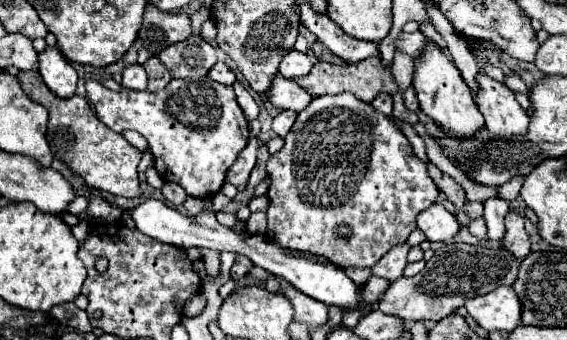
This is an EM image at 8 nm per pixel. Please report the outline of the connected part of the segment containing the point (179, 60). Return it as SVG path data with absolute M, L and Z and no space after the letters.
M190 36L158 54L172 78L202 78L216 64L216 50L200 36Z

